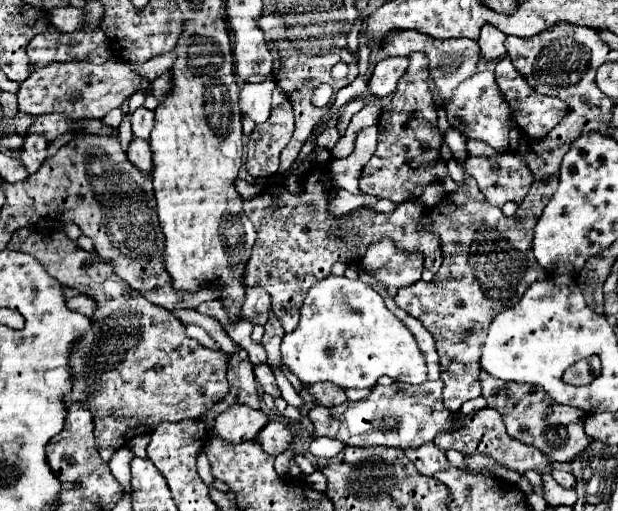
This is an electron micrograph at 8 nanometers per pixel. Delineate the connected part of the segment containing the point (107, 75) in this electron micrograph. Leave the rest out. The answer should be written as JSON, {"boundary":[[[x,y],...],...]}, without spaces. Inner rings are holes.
{"boundary":[[[110,58],[106,60],[104,64],[48,64],[48,68],[38,68],[36,72],[30,74],[28,80],[24,80],[20,84],[20,90],[18,90],[18,106],[20,110],[28,112],[28,114],[46,114],[46,112],[62,112],[66,116],[72,116],[72,118],[104,118],[110,110],[114,108],[120,108],[122,102],[132,96],[134,92],[146,92],[146,94],[152,94],[152,82],[148,78],[144,78],[142,74],[138,74],[128,62],[124,60],[116,60],[116,58]],[[44,80],[62,80],[62,82],[56,82],[56,84],[62,84],[64,88],[62,90],[50,90],[50,88],[44,88]]]}

